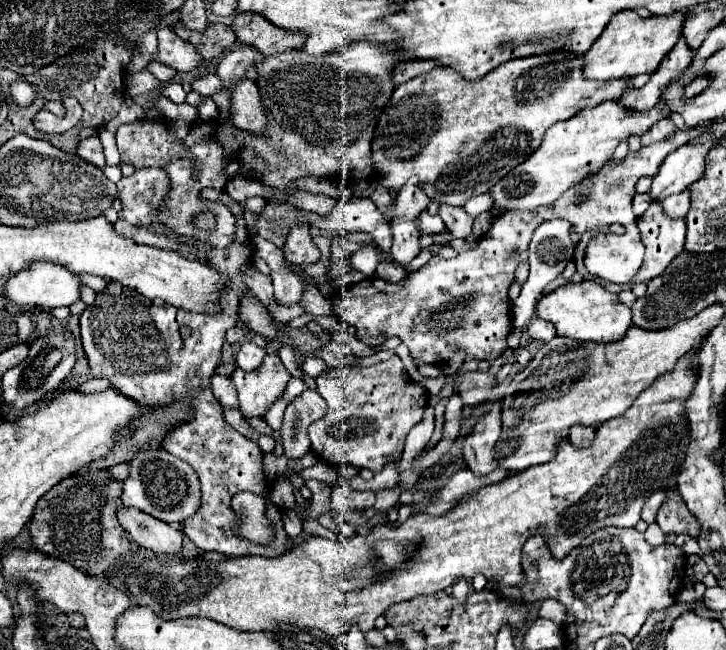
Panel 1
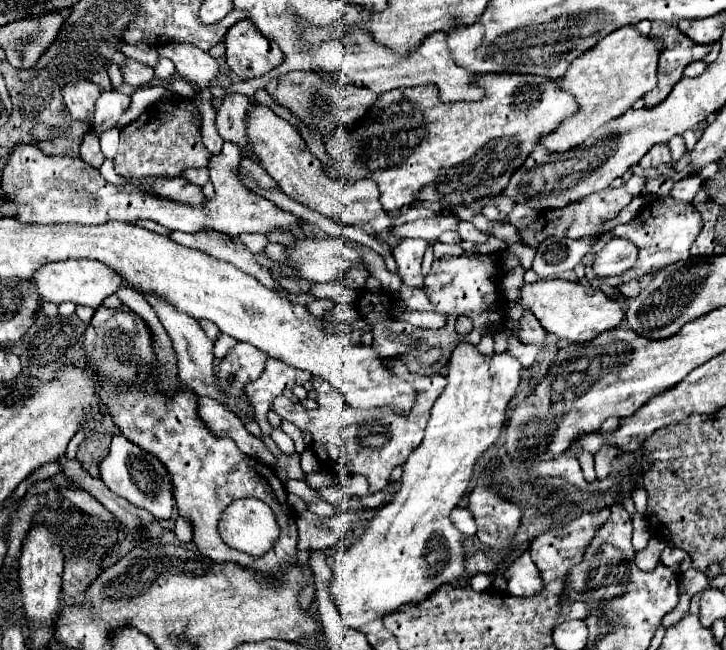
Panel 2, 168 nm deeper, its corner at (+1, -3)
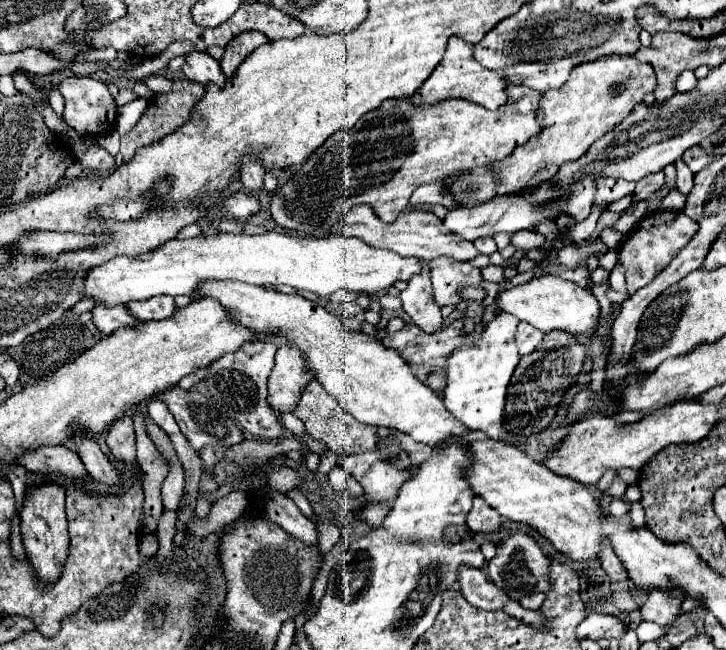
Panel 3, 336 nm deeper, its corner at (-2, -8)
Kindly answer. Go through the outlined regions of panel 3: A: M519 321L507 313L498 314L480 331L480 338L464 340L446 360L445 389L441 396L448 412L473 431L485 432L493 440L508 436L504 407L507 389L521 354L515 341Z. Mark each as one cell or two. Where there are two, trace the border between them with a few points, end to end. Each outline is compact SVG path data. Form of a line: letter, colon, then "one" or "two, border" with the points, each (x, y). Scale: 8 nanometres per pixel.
A: one

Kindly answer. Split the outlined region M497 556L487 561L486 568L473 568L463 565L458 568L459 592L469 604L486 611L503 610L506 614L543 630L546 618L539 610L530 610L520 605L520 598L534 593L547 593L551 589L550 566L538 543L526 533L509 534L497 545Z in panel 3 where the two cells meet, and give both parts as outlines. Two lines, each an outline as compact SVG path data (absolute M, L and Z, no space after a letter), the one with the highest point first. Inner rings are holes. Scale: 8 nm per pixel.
M526 533L509 534L497 545L497 556L486 563L486 573L496 587L502 588L510 598L520 598L534 593L547 593L551 589L550 566L538 543Z
M463 565L458 568L459 592L465 596L469 604L486 611L503 610L506 614L529 624L533 628L543 630L546 618L539 610L530 610L520 605L520 601L510 598L504 590L496 587L489 579L486 570Z

